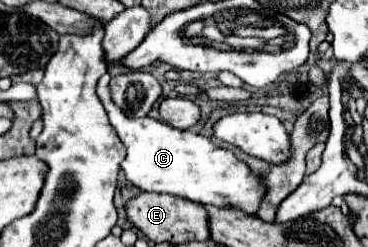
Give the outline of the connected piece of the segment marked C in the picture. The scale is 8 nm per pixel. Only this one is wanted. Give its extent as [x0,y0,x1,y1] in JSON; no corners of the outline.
[97,74,265,214]

